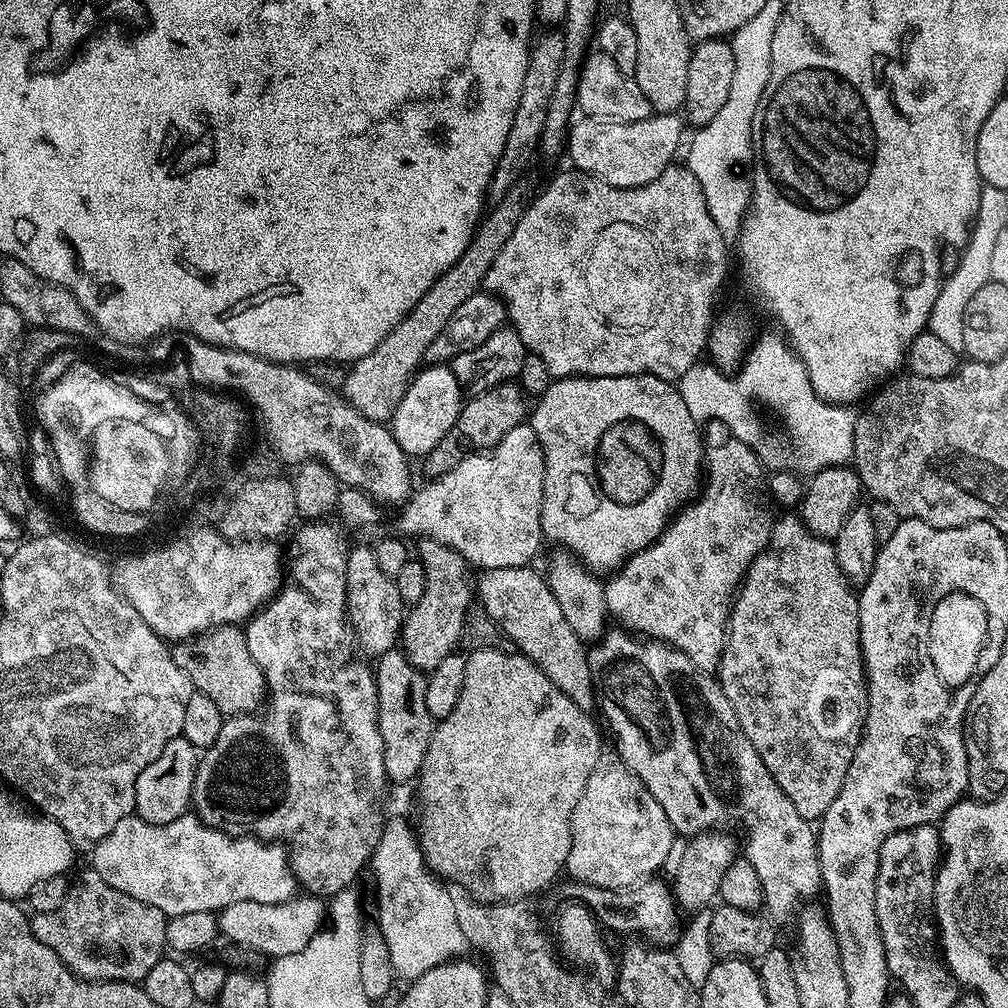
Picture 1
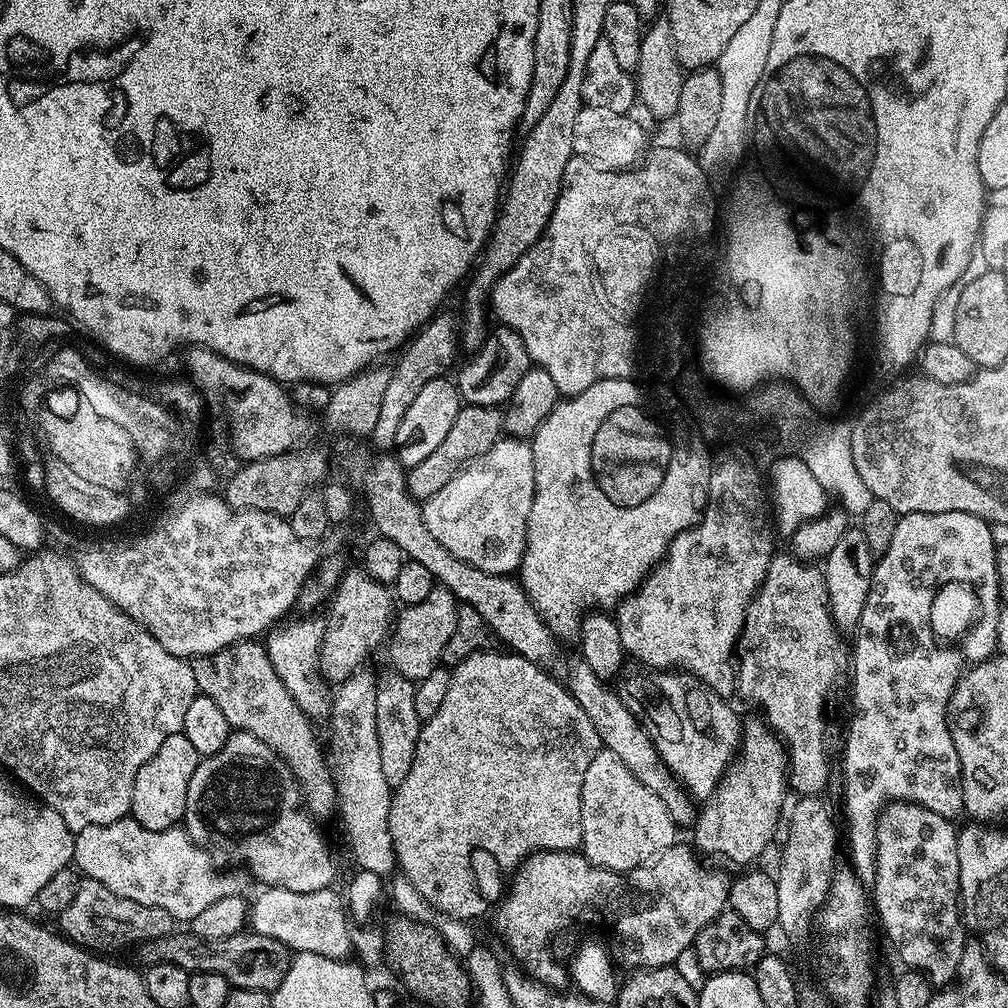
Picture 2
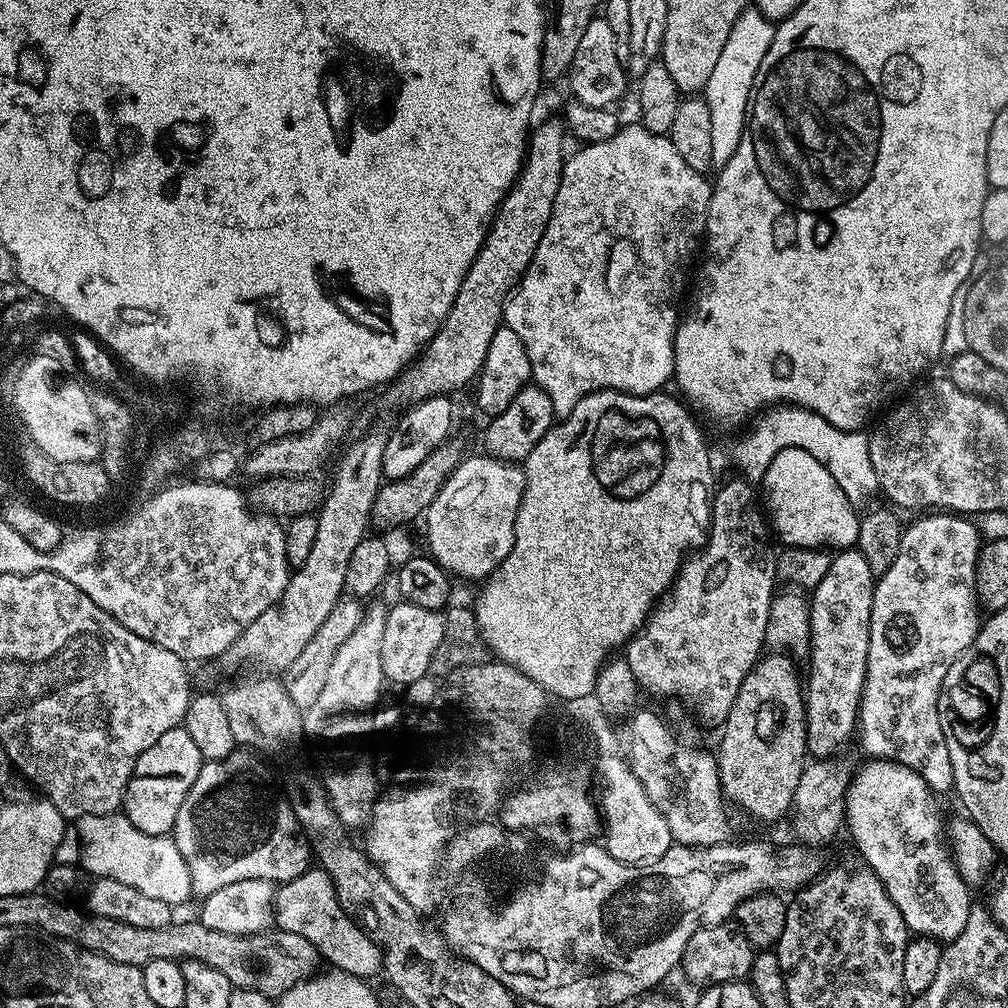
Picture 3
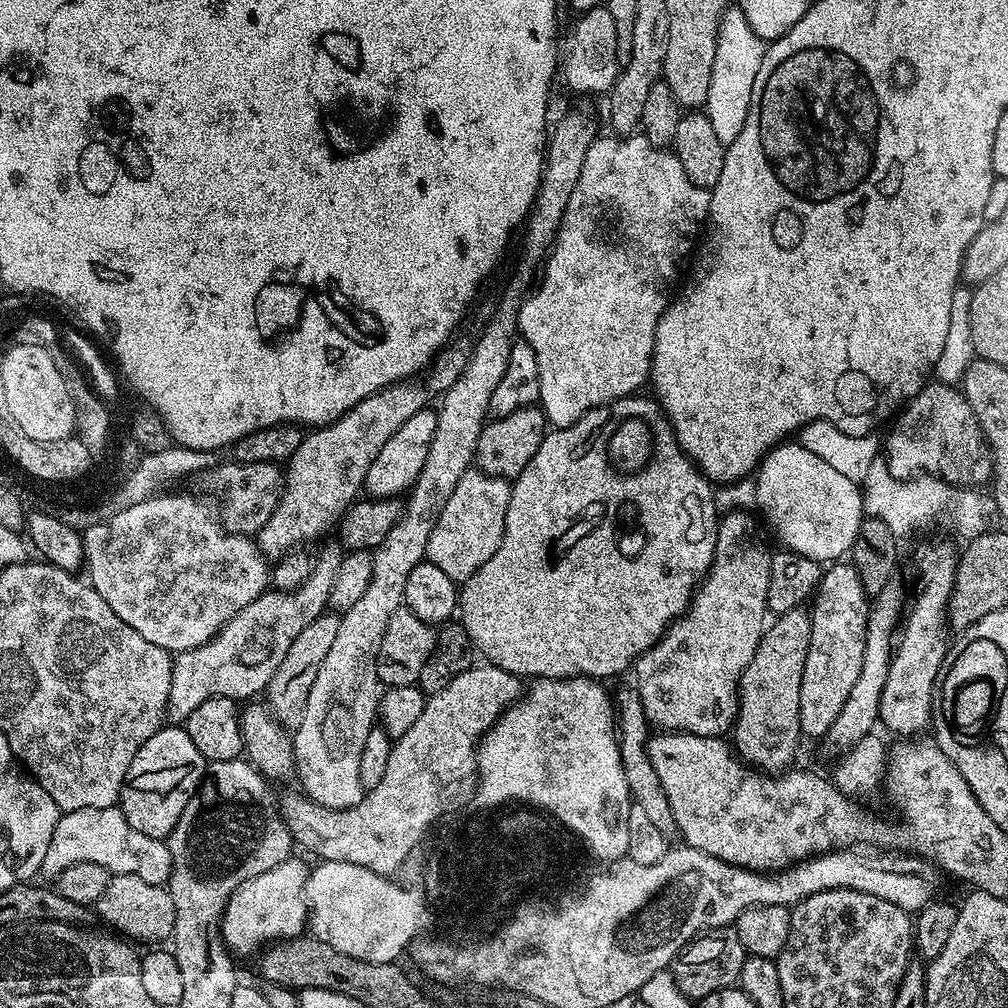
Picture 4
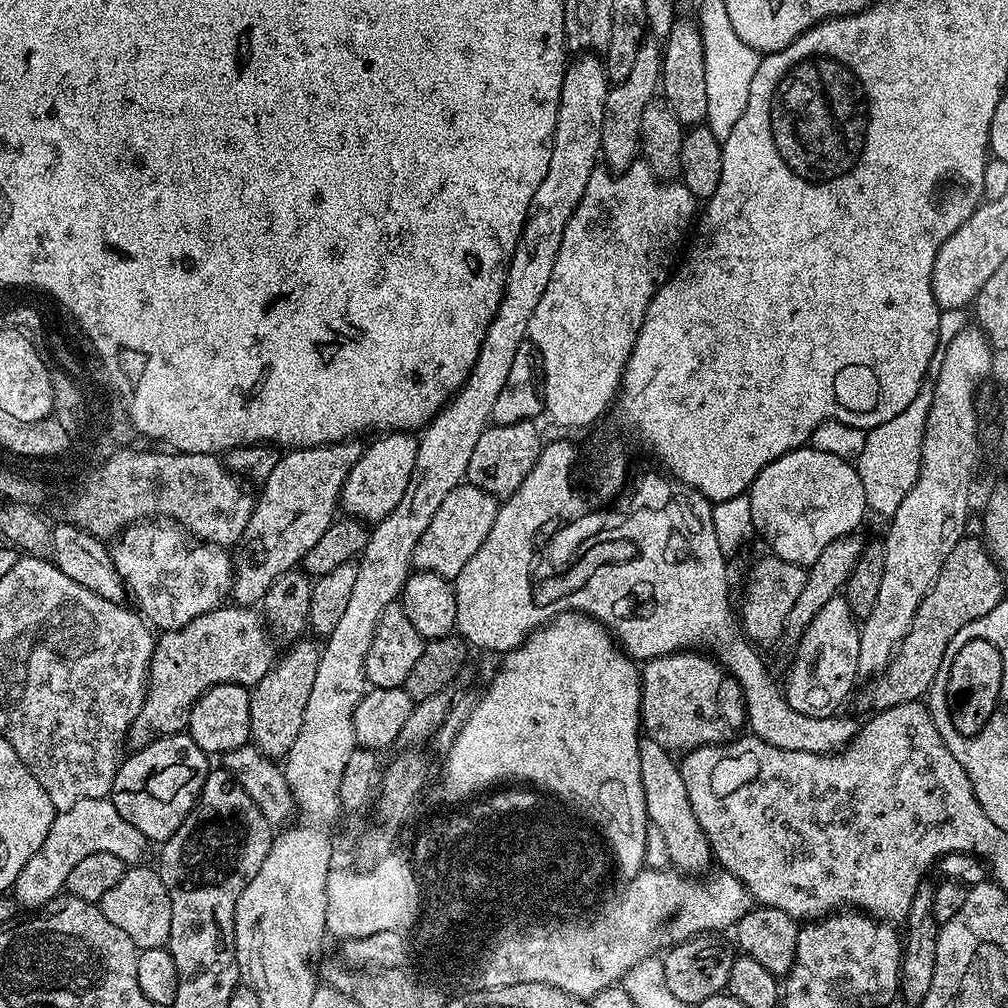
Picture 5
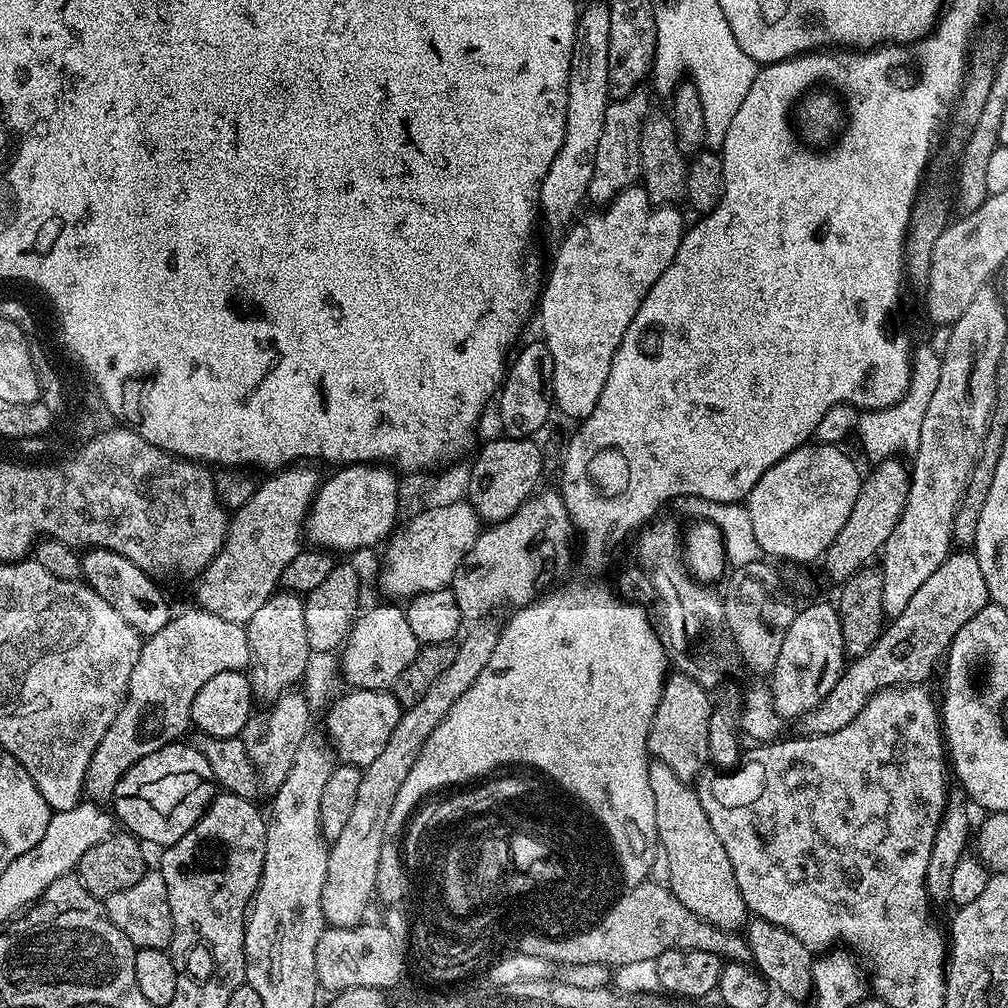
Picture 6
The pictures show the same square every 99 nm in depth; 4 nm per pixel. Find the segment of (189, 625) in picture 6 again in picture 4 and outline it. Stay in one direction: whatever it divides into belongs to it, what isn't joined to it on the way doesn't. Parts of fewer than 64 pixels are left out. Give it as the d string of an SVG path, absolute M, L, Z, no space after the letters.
M339 543L326 545L320 557L315 557L312 572L299 588L290 592L263 592L256 601L230 618L228 624L204 645L175 653L167 719L173 725L183 725L190 714L194 714L194 710L210 698L248 702L259 697L256 695L259 692L261 695L267 689L270 678L274 678L274 670L282 666L282 658L286 658L286 650L290 650L294 638L298 638L310 622L325 615L330 590L334 590L334 580L338 578L338 568L342 566L345 555L345 549Z

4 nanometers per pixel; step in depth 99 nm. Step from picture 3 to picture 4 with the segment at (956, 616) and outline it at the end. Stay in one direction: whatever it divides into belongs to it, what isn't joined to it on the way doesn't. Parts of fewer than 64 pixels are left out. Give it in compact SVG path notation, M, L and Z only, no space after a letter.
M936 540L933 544L924 544L916 556L920 566L920 585L916 588L916 597L911 597L906 608L906 615L902 620L902 627L898 632L898 639L894 644L890 674L886 676L886 686L882 686L882 702L880 703L880 720L892 732L897 732L897 737L912 738L923 728L927 729L932 723L932 709L934 697L938 692L940 667L944 665L944 658L948 655L950 647L950 617L948 615L948 599L952 597L952 587L956 577L956 562L958 548L947 544L944 540Z

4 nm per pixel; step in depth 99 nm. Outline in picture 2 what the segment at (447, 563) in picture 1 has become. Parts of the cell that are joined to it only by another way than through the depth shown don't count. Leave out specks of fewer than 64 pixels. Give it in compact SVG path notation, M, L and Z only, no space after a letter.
M437 586L430 590L423 602L399 609L386 644L388 656L392 659L391 667L395 671L400 672L407 680L418 682L435 668L441 667L446 642L450 642L450 634L454 634L457 603L456 596L450 594L450 590Z

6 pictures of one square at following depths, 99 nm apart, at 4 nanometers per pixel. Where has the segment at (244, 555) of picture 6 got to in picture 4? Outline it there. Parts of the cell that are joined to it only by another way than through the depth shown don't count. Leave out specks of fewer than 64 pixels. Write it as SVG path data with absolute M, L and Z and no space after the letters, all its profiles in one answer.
M456 343L440 349L422 378L409 378L378 390L362 398L362 402L333 424L317 427L305 435L302 446L298 446L288 459L274 514L270 514L266 526L254 536L266 557L281 558L293 549L308 546L311 540L326 535L339 525L344 513L361 495L374 458L378 458L394 430L398 430L406 418L414 418L418 410L429 407L431 396L443 397L444 392L458 382L462 370L466 370L469 349Z

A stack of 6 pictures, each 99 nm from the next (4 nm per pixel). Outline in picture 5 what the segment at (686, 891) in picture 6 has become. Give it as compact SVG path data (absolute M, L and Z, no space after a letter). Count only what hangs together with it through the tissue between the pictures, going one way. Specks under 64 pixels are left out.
M641 739L638 746L638 770L642 770L642 790L646 794L648 819L651 827L667 843L671 867L685 874L707 873L714 864L712 847L702 826L698 826L698 818L694 818L690 798L686 798L686 784L682 782L680 767L673 753L658 742Z

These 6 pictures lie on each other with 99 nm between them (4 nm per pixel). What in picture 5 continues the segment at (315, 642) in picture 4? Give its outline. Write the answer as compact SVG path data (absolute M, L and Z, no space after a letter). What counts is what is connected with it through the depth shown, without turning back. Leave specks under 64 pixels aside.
M300 638L291 645L292 648L277 659L269 672L251 685L250 730L251 743L259 748L265 756L273 758L287 757L298 730L302 730L302 718L306 715L306 702L310 702L310 690L314 686L314 674L318 674L321 645L315 639Z

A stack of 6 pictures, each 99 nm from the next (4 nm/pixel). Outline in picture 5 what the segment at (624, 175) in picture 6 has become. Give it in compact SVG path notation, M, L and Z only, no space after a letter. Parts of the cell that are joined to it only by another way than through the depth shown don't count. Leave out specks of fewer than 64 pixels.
M645 38L638 48L638 55L634 58L634 67L630 75L622 78L622 82L612 84L608 89L606 110L602 118L602 142L600 150L602 160L611 171L625 172L631 164L637 163L640 151L640 131L642 130L642 109L646 102L657 95L662 84L664 70L664 53L659 39Z

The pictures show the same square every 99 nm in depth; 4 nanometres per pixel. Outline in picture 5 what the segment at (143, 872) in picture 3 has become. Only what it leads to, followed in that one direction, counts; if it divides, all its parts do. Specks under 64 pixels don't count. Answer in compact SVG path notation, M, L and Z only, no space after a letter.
M111 799L74 802L74 806L70 806L70 810L57 812L54 822L50 826L50 834L46 834L46 842L42 842L42 846L38 846L34 858L30 858L30 862L26 862L26 866L22 866L22 874L18 874L14 885L14 899L21 909L39 910L65 891L64 883L66 877L70 875L70 870L74 870L74 866L78 866L78 862L82 862L82 858L87 858L89 854L114 854L116 858L122 858L125 866L136 866L143 861L140 859L147 854L148 848L150 848L150 841L144 837L142 830L130 826L130 822L126 822L126 818L122 818L122 814L118 814Z

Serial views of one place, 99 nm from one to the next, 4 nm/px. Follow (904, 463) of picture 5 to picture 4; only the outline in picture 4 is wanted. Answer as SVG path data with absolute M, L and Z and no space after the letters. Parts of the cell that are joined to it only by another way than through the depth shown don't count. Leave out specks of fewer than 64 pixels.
M882 458L870 466L862 482L861 492L865 517L876 517L885 522L898 538L904 538L916 528L944 515L948 516L957 534L969 540L991 531L997 519L997 503L991 493L951 485L928 473L920 473L910 480L898 480L890 474L889 466Z

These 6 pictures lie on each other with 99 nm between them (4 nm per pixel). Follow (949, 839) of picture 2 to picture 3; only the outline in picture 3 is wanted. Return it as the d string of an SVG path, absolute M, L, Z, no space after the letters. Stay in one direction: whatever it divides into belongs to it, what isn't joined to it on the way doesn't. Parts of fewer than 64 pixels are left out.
M869 759L868 764L855 769L848 781L848 793L844 796L844 823L846 832L852 835L852 844L860 851L863 863L882 882L890 902L898 908L909 933L916 936L928 936L931 940L947 942L958 938L966 927L966 918L970 918L974 901L970 885L962 878L950 851L946 839L946 824L936 813L932 802L934 793L928 787L924 777L913 768L897 764L891 760Z

